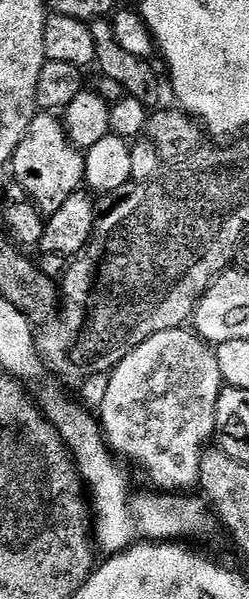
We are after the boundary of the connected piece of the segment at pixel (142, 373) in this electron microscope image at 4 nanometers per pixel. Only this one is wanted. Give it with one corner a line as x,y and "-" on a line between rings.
193,329
156,332
156,336
144,340
144,344
128,352
128,356
124,356
124,360
110,371
105,382
100,425
106,435
106,445
131,467
139,466
155,491
193,491
190,489
198,486
202,451
207,449
209,442
206,441
214,438
216,404
224,389
217,353

